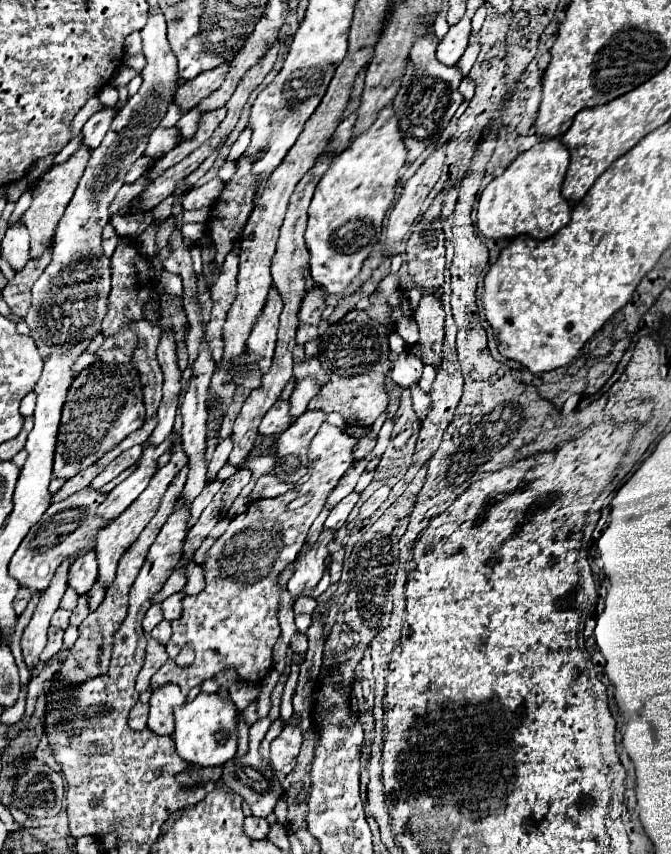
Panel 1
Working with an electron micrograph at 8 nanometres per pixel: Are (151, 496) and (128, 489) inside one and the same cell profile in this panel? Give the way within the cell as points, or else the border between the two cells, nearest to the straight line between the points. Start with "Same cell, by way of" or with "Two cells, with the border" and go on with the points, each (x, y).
Two cells, with the border (119, 515), (121, 512), (128, 510), (129, 506), (133, 505), (133, 502), (147, 488), (158, 470)

